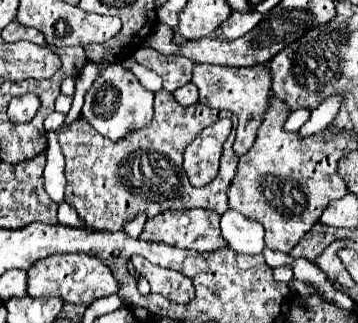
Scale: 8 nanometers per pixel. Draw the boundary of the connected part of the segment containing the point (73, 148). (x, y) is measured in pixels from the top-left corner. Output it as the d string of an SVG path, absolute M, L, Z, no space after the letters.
M165 89L155 93L153 121L145 129L129 133L125 141L105 141L105 137L101 137L93 127L89 127L89 123L83 117L79 117L69 127L57 131L67 161L65 201L77 211L77 215L87 225L99 231L119 231L123 229L123 223L137 213L155 217L163 211L203 207L223 215L229 209L227 189L237 173L239 163L239 157L233 151L235 129L231 131L225 143L221 157L221 173L213 179L213 183L195 189L193 185L189 185L189 179L183 171L183 151L189 145L189 141L193 141L193 137L197 137L201 129L209 127L221 117L229 117L233 123L237 123L237 115L231 111L211 109L199 103L191 107L181 107L175 101L175 97Z

